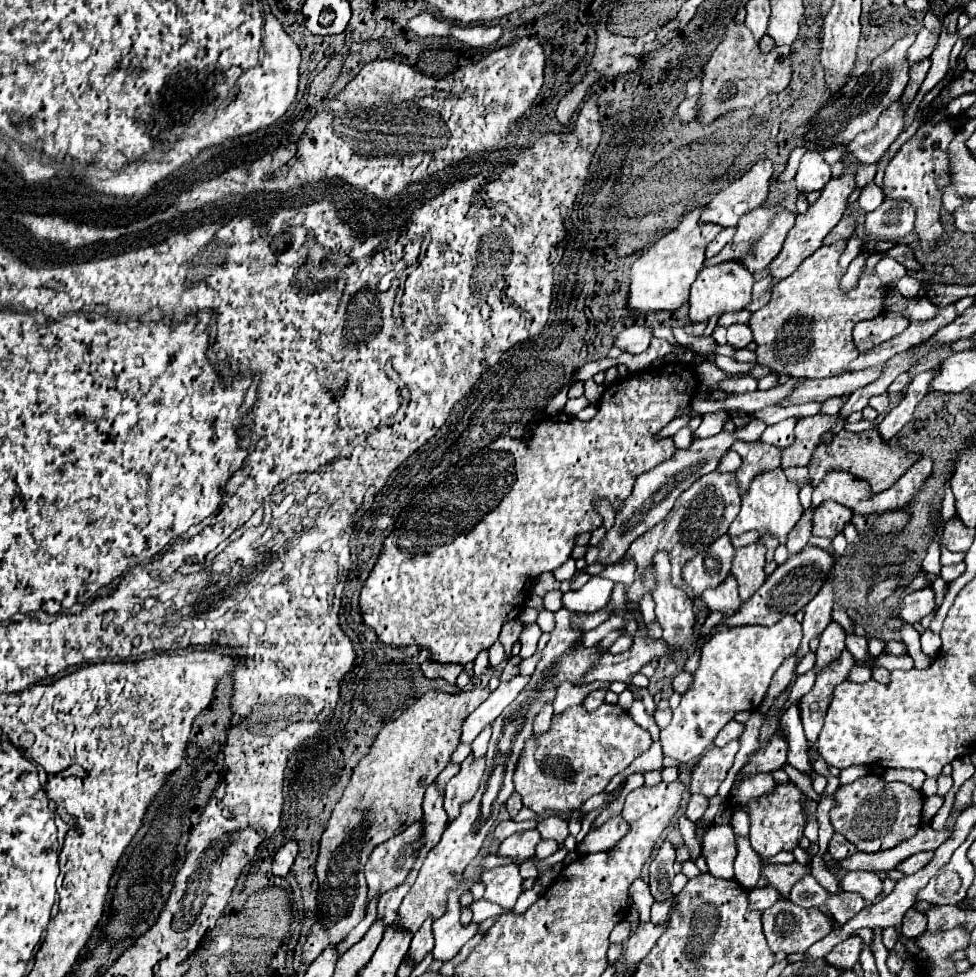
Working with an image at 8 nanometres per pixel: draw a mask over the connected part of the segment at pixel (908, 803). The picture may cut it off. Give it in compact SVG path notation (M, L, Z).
M874 774L862 776L852 784L842 784L834 792L834 800L836 804L830 810L832 828L844 834L846 840L862 852L890 850L912 838L922 822L922 792L916 792L902 782L884 782Z

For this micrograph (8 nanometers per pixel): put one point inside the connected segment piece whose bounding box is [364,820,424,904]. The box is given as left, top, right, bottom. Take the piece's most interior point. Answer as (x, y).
(389, 864)

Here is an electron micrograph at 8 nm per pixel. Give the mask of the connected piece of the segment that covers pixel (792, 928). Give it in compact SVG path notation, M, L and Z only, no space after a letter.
M778 900L772 908L762 912L762 926L764 926L764 936L768 940L768 946L772 952L786 952L786 954L796 954L796 952L806 952L808 946L814 942L822 940L826 934L830 934L832 922L818 910L806 910L800 906L794 906L790 900Z

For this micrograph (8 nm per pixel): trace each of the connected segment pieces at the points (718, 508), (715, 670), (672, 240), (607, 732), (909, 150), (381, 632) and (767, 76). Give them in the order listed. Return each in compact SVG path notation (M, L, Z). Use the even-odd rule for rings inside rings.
M714 470L714 472L698 478L688 490L684 490L678 496L670 514L660 524L656 524L646 534L642 534L628 548L628 556L632 556L638 566L636 580L630 586L616 584L614 592L612 592L612 602L610 602L610 606L606 606L606 610L608 612L612 612L612 608L626 610L628 598L638 602L642 594L654 590L654 576L652 576L654 570L650 566L650 558L654 556L654 550L666 550L670 554L672 582L680 588L686 588L686 584L682 582L682 562L686 562L686 558L692 558L694 554L698 554L698 550L704 550L710 542L714 542L714 538L726 534L732 520L738 516L738 510L740 510L740 492L738 492L738 480L736 480L734 472L722 474L722 472ZM642 572L644 572L644 578L642 578Z
M786 614L782 620L778 620L774 626L738 626L738 628L726 628L718 634L714 634L704 646L702 646L702 656L700 656L700 666L692 674L694 680L690 688L682 694L680 706L674 710L674 718L668 728L660 732L660 746L664 756L670 756L678 762L690 762L698 758L716 738L716 734L726 726L726 722L732 720L736 712L754 712L758 710L760 702L764 700L770 680L774 672L780 668L780 664L798 650L802 640L802 626L796 622L792 614Z
M696 208L684 216L676 230L656 240L630 268L630 286L626 300L630 316L644 316L646 312L658 310L678 310L688 298L690 284L702 270L704 250L708 242L712 242L720 230L722 228L718 224L700 224Z
M600 704L594 712L582 706L568 708L552 716L548 732L526 740L514 770L514 790L522 796L522 804L534 812L548 808L562 812L578 810L584 800L600 794L650 744L650 734L618 704Z
M950 120L940 124L922 124L918 132L902 144L896 156L890 160L884 174L884 196L892 200L906 200L916 206L916 232L920 236L922 250L932 250L936 238L942 236L944 228L940 224L940 206L942 206L942 186L948 182L948 158L946 148L954 138L954 128Z
M664 364L664 366L660 366L660 370L638 372L630 378L620 378L614 384L610 384L604 390L602 404L598 406L598 412L590 422L578 422L576 416L568 416L568 414L560 412L560 414L548 416L542 422L538 422L538 426L532 430L530 438L500 436L498 440L494 440L486 448L482 448L478 454L468 456L460 462L458 460L448 460L448 464L444 464L444 452L438 452L436 448L426 448L426 446L418 448L418 452L414 452L414 458L402 462L402 466L398 466L394 470L394 476L388 478L388 482L382 486L382 490L378 490L376 498L372 498L368 502L370 506L366 508L366 510L378 510L376 514L382 514L382 512L384 514L394 514L394 516L398 514L396 516L396 526L386 536L386 540L382 542L382 550L378 554L378 560L376 560L370 576L366 578L366 582L360 590L360 602L358 602L362 620L366 622L366 626L370 626L376 632L378 642L388 644L388 646L396 646L396 648L416 644L418 648L424 648L424 650L430 652L432 662L440 662L440 664L444 664L444 662L466 664L466 662L472 662L480 650L488 650L498 640L498 634L500 634L502 626L506 622L514 620L516 614L522 612L522 608L524 608L522 596L528 594L528 590L532 588L532 582L542 572L552 572L570 558L570 552L574 548L574 540L576 540L578 534L590 532L590 530L596 530L596 528L602 526L602 518L598 516L598 512L594 512L592 500L608 498L610 504L614 508L618 508L622 504L622 500L630 494L630 490L634 486L634 480L640 474L652 470L662 460L672 458L672 454L676 450L674 442L670 438L654 440L654 434L660 428L664 428L672 418L680 416L680 412L690 404L690 400L692 400L690 384L696 384L696 374L692 376L692 368L688 364Z
M730 22L726 26L722 42L712 52L710 60L702 68L702 92L700 92L700 116L708 124L714 118L742 108L758 104L766 94L780 92L790 82L790 48L774 46L768 54L760 52L752 32L746 24Z

